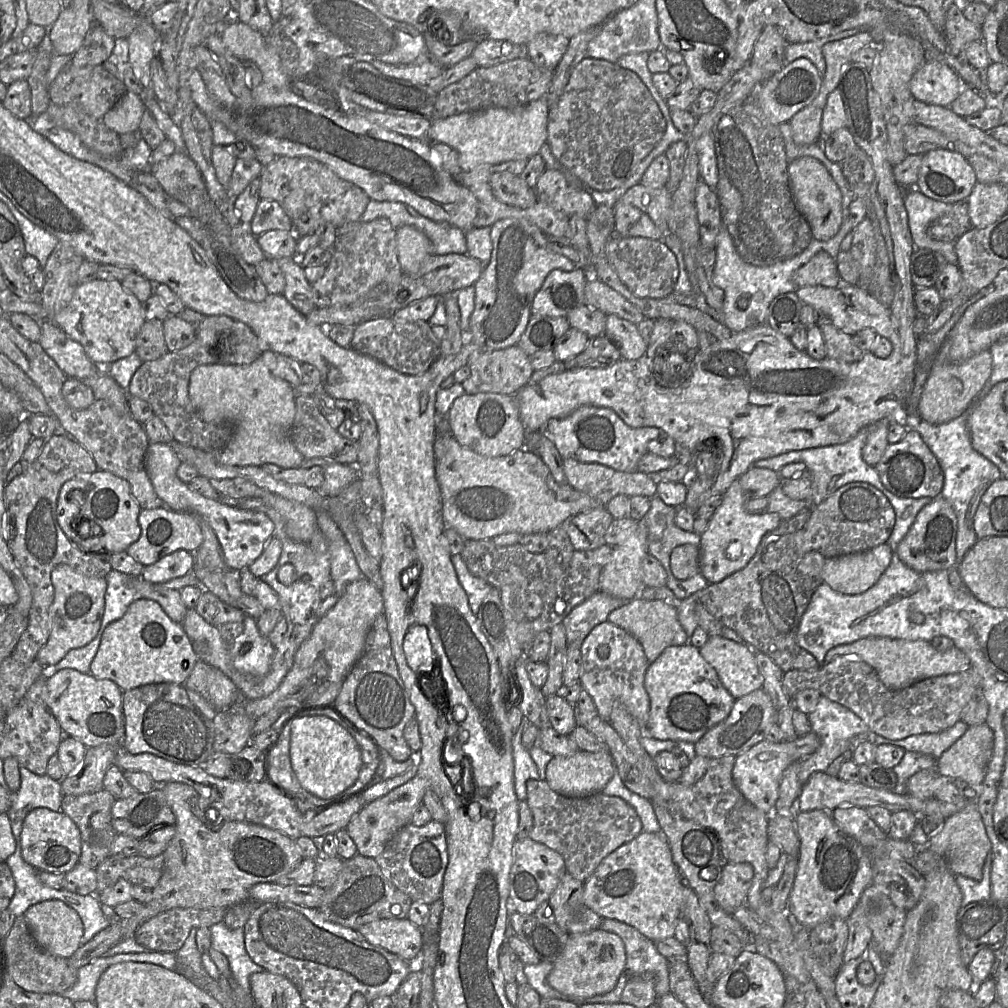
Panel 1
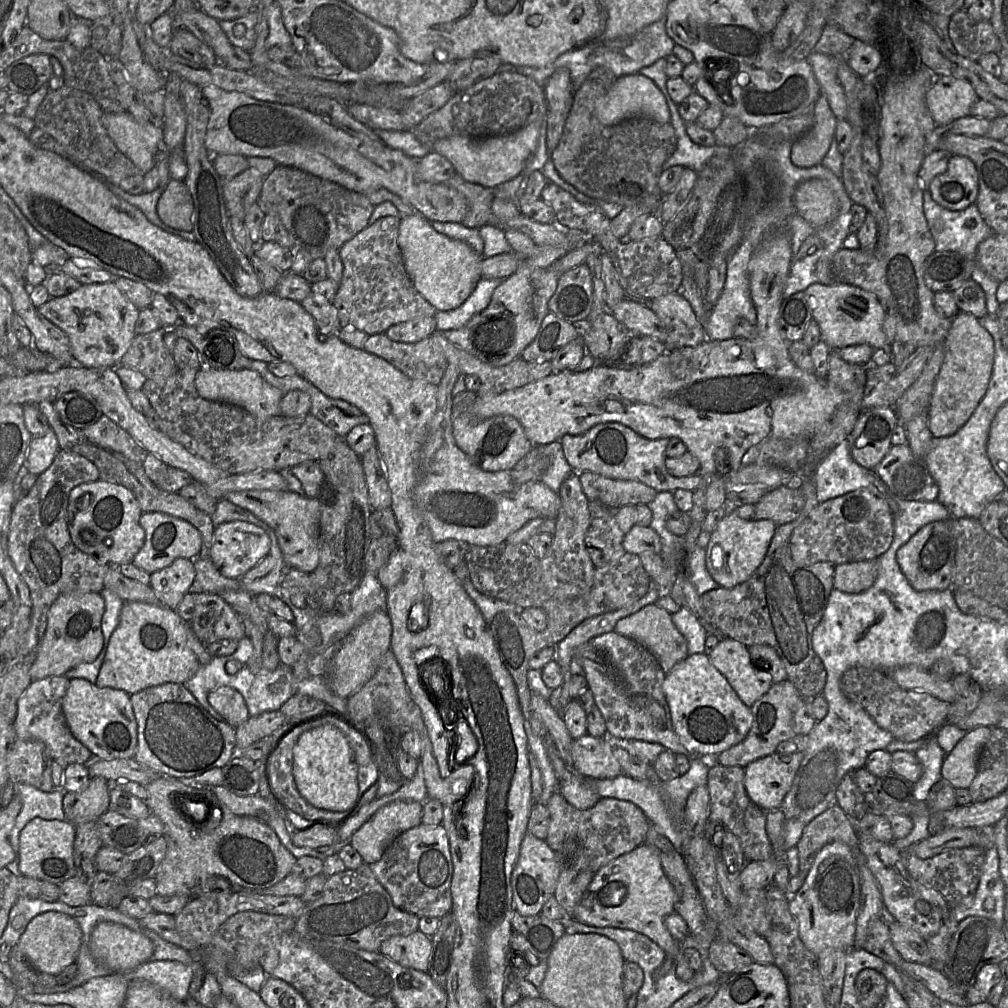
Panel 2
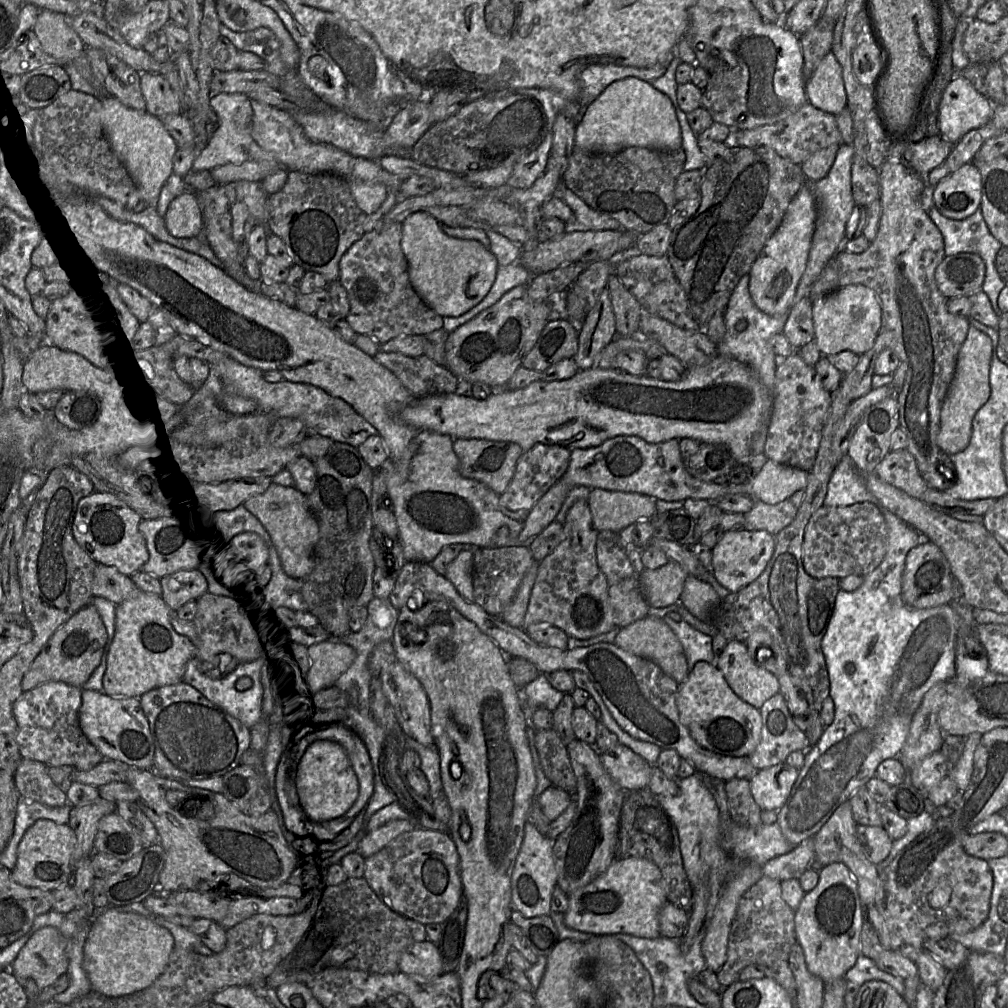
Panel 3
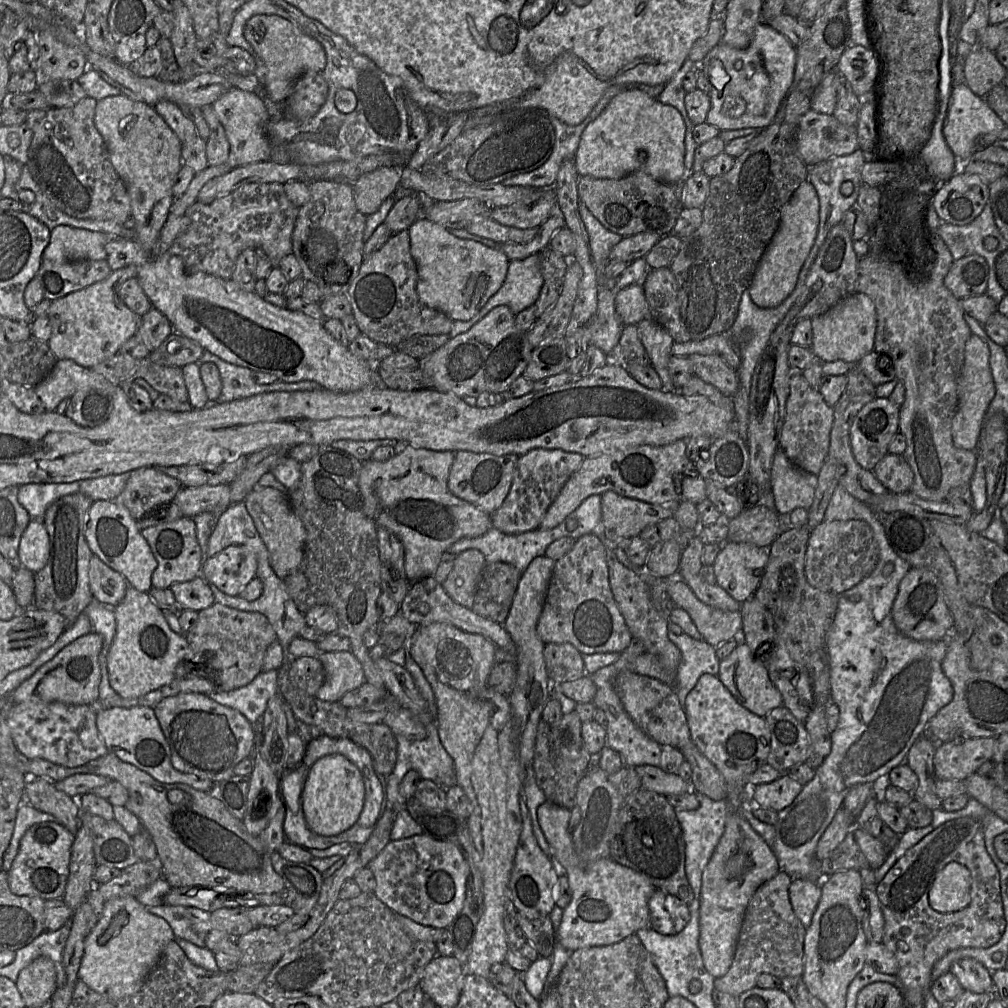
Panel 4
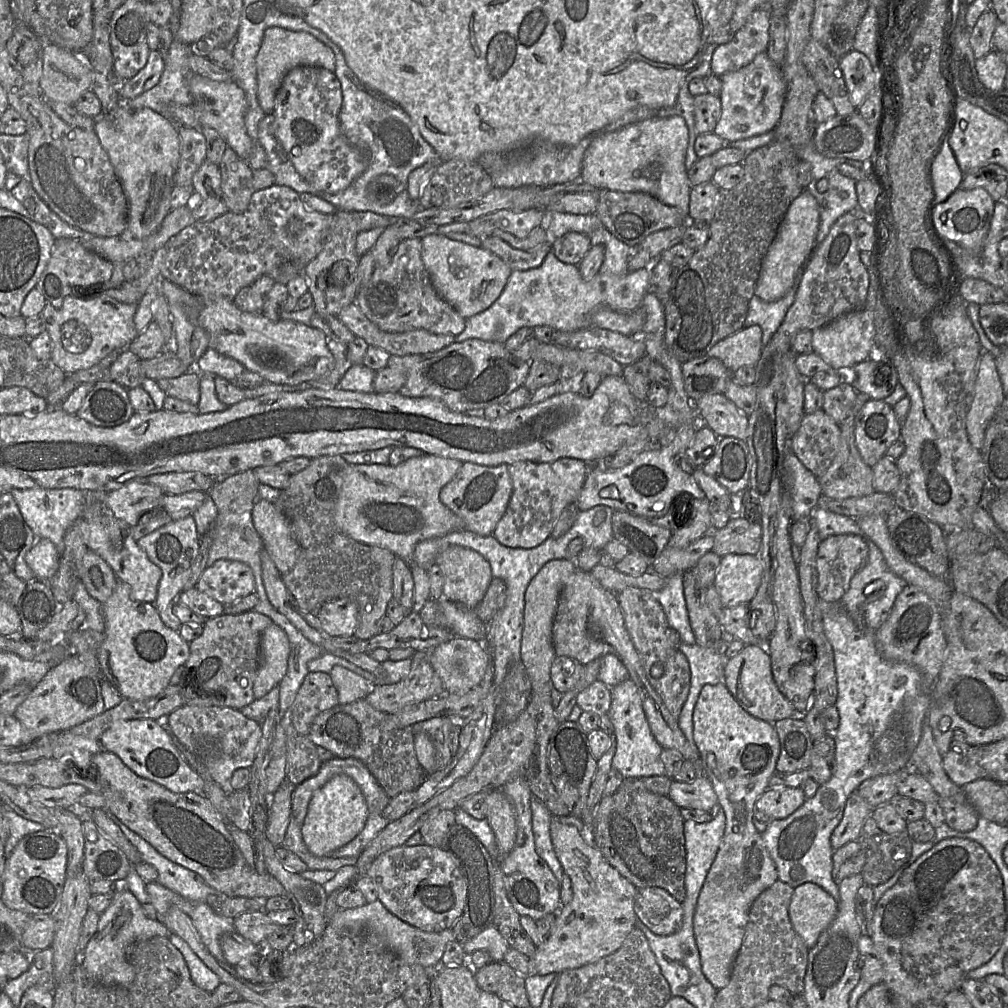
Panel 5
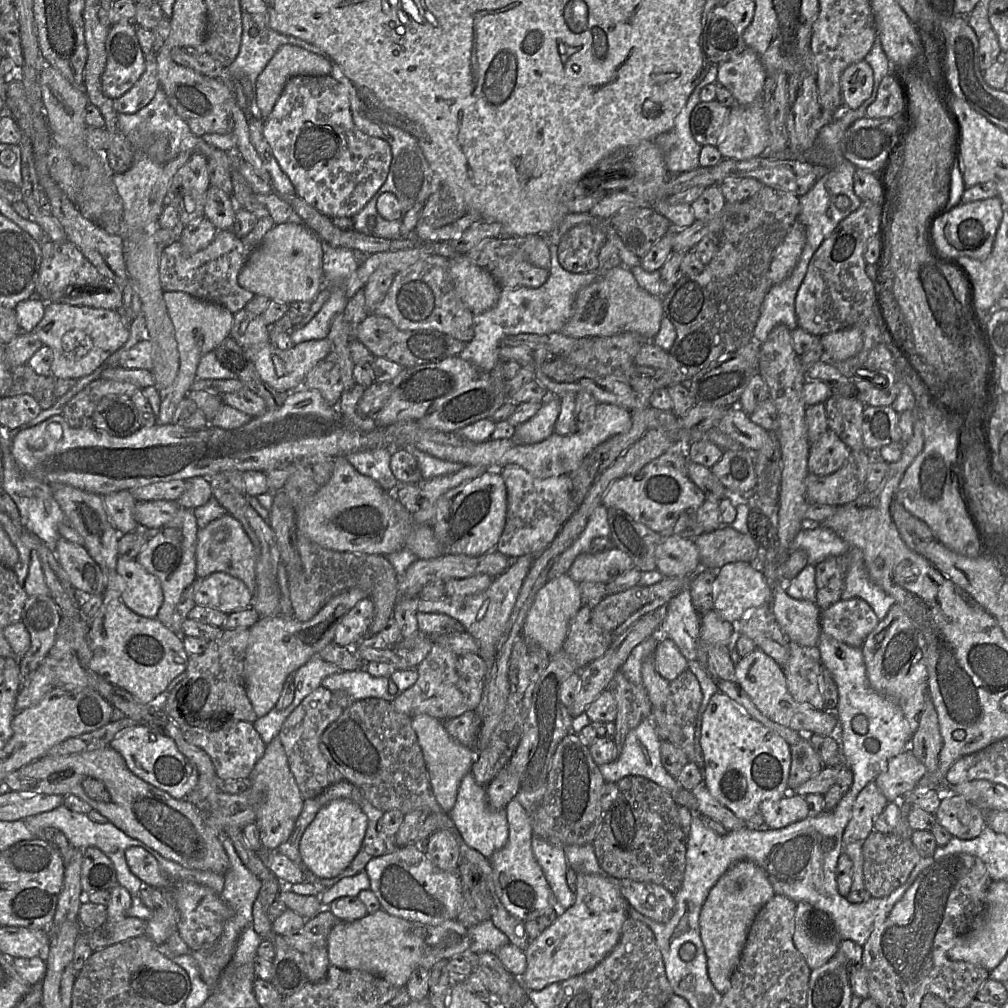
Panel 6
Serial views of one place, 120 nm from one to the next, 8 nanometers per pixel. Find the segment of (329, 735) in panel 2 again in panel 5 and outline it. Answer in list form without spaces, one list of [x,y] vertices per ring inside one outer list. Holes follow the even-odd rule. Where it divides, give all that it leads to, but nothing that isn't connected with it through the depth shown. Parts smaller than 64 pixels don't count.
[[[335,775],[314,792],[302,825],[302,839],[313,855],[328,856],[354,839],[366,820],[367,805],[359,786],[347,775]]]

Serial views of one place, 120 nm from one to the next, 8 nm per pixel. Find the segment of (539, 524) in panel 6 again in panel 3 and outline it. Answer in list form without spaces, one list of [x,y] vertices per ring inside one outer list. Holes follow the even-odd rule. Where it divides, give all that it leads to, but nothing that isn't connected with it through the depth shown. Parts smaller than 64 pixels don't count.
[[[536,444],[518,459],[514,476],[505,492],[500,495],[500,505],[510,511],[531,511],[539,499],[556,484],[568,469],[571,450],[556,446]]]

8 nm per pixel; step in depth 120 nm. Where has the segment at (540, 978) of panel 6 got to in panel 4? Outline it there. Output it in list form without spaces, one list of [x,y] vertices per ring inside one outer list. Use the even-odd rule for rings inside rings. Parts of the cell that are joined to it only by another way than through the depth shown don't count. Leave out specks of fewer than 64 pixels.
[[[550,801],[538,807],[541,829],[552,850],[558,867],[566,875],[571,901],[563,909],[557,932],[558,942],[568,951],[580,948],[607,946],[617,943],[639,929],[650,927],[648,900],[656,890],[643,875],[610,858],[585,861],[576,853],[569,829],[571,810]]]

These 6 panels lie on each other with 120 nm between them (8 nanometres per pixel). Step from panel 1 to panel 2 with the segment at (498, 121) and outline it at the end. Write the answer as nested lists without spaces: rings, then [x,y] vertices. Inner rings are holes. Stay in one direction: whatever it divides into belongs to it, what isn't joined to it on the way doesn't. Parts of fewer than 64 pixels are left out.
[[[536,120],[518,131],[505,135],[442,138],[432,145],[432,150],[445,157],[464,180],[484,187],[498,186],[523,172],[526,163],[537,149],[542,122],[543,120]]]

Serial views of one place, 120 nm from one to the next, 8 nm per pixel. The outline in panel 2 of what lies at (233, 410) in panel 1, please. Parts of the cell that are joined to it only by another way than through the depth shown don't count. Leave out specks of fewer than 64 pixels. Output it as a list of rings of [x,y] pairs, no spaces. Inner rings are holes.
[[[251,369],[202,370],[195,376],[195,386],[199,395],[207,400],[225,402],[247,410],[258,419],[282,416],[280,402],[284,394],[267,383],[261,375]]]

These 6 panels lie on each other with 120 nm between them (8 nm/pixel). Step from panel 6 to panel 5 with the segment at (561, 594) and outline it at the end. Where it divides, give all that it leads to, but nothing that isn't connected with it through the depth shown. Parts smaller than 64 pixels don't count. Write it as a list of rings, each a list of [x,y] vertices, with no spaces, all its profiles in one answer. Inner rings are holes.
[[[550,560],[533,577],[526,589],[520,659],[531,681],[531,695],[542,691],[543,686],[550,682],[550,669],[556,656],[552,629],[558,600],[565,583],[577,568],[574,560]]]

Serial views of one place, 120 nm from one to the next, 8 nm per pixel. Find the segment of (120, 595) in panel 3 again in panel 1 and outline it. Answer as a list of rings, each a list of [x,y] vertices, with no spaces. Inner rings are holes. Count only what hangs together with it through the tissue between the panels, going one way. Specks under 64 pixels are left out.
[[[141,576],[129,577],[129,586],[140,594],[140,599],[156,601],[174,622],[182,624],[188,608],[183,603],[179,590],[147,582]]]

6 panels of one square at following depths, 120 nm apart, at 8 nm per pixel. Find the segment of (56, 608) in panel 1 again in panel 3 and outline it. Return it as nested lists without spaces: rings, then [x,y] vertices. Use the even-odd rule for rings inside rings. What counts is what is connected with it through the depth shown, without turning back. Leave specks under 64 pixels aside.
[[[92,603],[86,605],[53,633],[25,674],[21,684],[22,691],[29,691],[51,681],[60,681],[83,689],[83,685],[101,662],[107,638],[105,625],[96,607]]]

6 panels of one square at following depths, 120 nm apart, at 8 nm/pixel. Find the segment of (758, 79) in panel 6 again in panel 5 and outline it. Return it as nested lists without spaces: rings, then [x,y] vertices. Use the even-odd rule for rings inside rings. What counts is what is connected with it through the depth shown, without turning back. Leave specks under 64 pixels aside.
[[[755,10],[732,39],[715,47],[709,55],[711,73],[720,77],[748,65],[759,53],[766,52],[769,39],[770,13]]]

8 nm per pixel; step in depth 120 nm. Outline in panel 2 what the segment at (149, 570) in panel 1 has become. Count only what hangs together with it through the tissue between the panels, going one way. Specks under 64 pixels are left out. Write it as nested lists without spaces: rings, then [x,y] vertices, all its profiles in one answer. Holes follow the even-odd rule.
[[[177,558],[171,565],[150,574],[149,585],[161,605],[176,610],[195,579],[196,570],[193,561]]]

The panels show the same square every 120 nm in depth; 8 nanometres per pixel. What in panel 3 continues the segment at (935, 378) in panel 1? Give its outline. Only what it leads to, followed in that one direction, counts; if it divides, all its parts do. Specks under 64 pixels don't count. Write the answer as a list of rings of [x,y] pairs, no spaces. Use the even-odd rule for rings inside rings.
[[[970,324],[958,353],[954,377],[941,407],[937,444],[948,455],[963,451],[970,442],[973,418],[990,397],[991,361],[991,338]]]

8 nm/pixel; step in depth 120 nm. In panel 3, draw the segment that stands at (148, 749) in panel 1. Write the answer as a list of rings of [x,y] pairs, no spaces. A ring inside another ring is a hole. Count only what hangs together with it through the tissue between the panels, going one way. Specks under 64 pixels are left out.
[[[180,682],[152,689],[139,697],[153,739],[154,773],[175,780],[222,777],[239,765],[242,754],[250,748],[250,730],[238,719],[220,709],[193,687]]]

